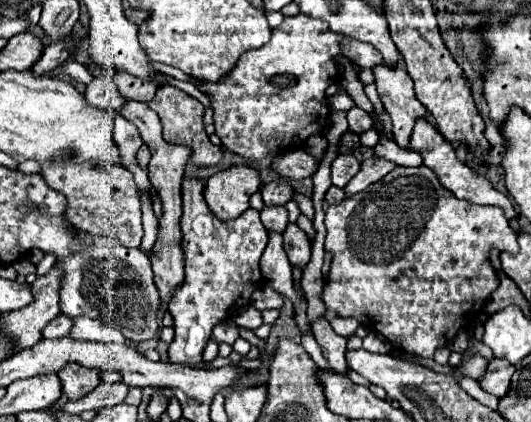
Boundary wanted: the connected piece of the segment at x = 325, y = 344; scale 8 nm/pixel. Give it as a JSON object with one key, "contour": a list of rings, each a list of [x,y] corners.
{"contour":[[[320,318],[318,322],[314,322],[314,324],[312,324],[312,330],[314,330],[316,342],[318,342],[320,348],[322,348],[324,358],[326,358],[328,364],[330,364],[330,370],[336,372],[336,374],[348,376],[350,370],[348,370],[348,364],[346,364],[346,358],[344,358],[346,338],[338,336],[338,334],[330,328],[330,324],[328,324],[324,318]]]}

